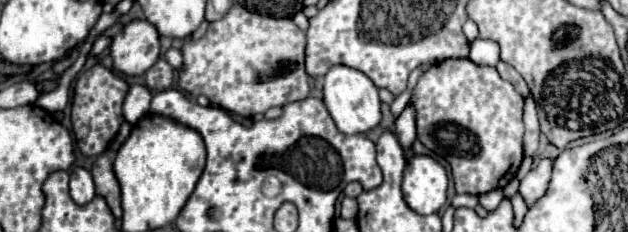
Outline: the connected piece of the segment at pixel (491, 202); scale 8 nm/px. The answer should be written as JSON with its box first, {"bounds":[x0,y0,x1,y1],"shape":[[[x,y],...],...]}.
{"bounds":[480,189,504,211],"shape":[[[494,189],[494,191],[490,191],[490,193],[480,195],[480,205],[482,205],[486,211],[494,211],[494,209],[500,205],[502,199],[504,199],[502,189]]]}

